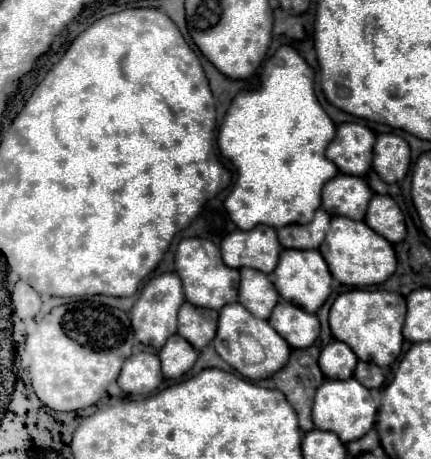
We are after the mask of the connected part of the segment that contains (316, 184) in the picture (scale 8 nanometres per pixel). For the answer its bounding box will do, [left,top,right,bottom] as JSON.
[218,45,338,231]

